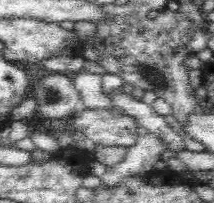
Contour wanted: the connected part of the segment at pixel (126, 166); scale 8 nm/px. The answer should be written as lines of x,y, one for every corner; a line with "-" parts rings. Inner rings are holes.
148,132
127,150
120,164
106,166
93,158
86,162
86,174
98,176
107,186
116,186
122,178
144,176
153,172
154,164
168,149
170,149
169,146
159,136

